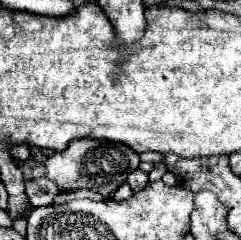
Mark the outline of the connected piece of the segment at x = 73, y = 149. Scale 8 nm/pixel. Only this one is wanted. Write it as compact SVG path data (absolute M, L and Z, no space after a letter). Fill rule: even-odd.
M75 139L69 143L65 151L47 157L45 167L47 177L55 181L59 187L65 187L67 191L91 189L109 199L115 193L115 189L121 183L125 183L127 175L139 167L139 155L121 143L99 141L99 139Z

